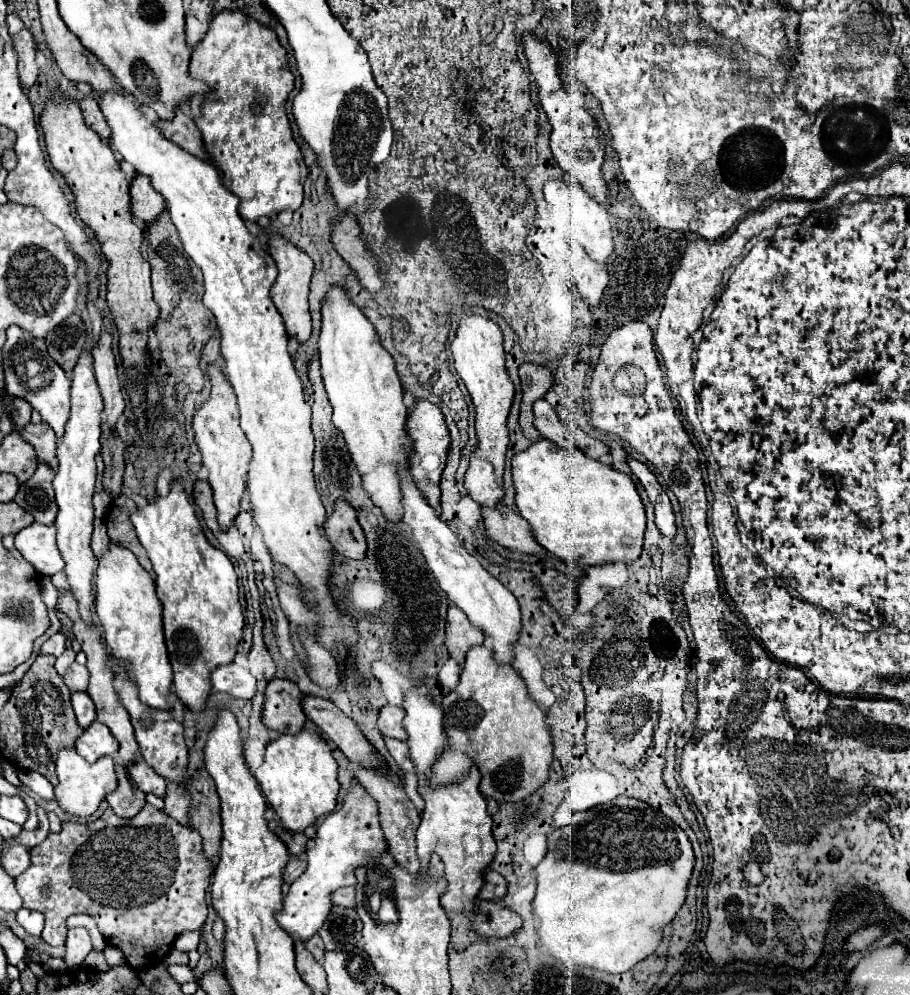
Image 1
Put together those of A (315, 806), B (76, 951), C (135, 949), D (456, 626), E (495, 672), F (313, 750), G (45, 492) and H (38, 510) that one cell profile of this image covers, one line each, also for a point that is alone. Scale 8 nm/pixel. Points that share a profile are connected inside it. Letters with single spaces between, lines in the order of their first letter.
A F
B
C
D
E
G H

